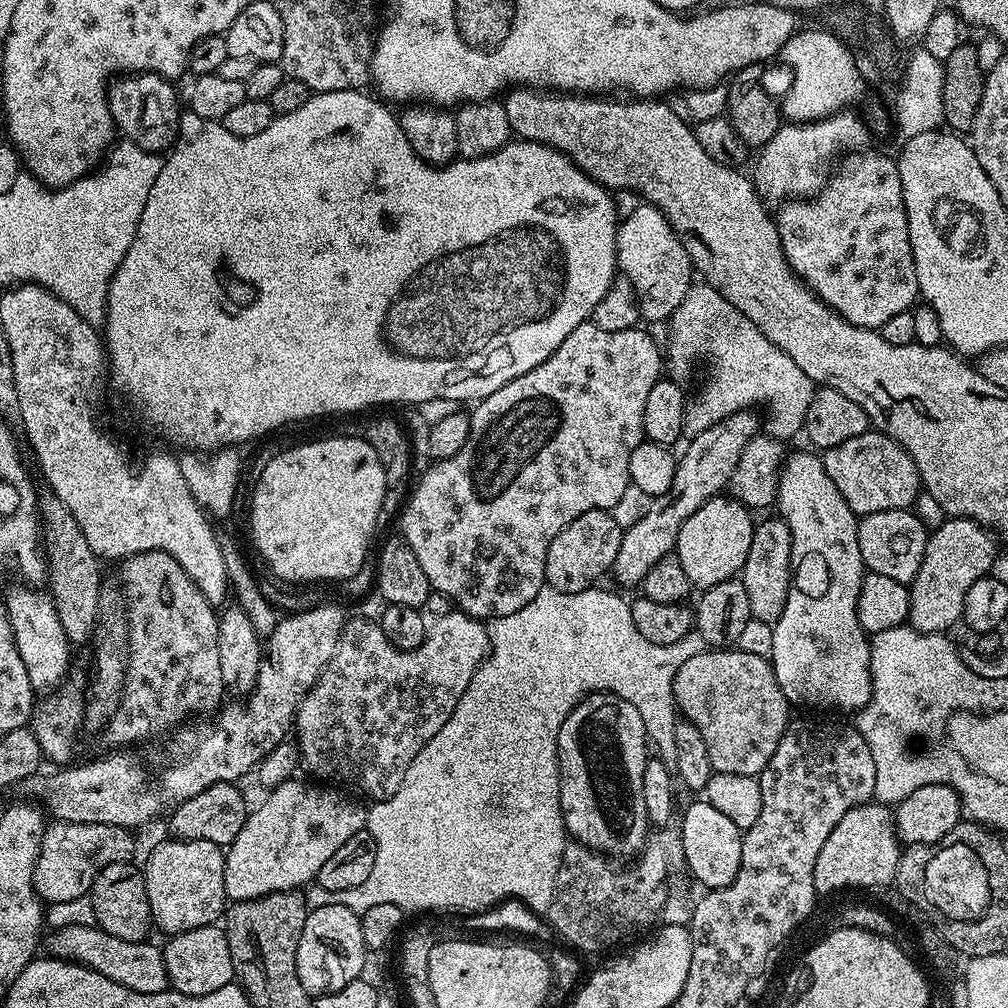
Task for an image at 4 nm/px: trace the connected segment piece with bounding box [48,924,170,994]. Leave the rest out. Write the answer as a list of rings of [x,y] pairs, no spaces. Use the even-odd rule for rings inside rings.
[[[96,924],[90,926],[70,926],[57,928],[51,933],[48,948],[53,957],[62,960],[75,960],[77,964],[84,964],[110,978],[114,982],[124,984],[128,988],[135,988],[142,994],[158,994],[169,991],[170,981],[164,953],[159,947],[155,948],[152,942],[126,942],[114,938],[108,932],[103,932]]]

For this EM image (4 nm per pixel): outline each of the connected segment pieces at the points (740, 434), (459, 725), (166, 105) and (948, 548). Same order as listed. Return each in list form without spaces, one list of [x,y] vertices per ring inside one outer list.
[[[747,411],[735,412],[725,420],[711,424],[706,430],[691,437],[685,450],[676,462],[674,482],[666,494],[655,497],[650,511],[635,526],[625,529],[622,545],[615,555],[614,573],[612,578],[622,586],[639,587],[650,572],[650,568],[664,556],[673,553],[678,538],[678,530],[682,522],[694,510],[698,510],[714,496],[719,496],[728,487],[728,480],[738,465],[739,455],[743,447],[750,442],[752,436],[761,431],[762,424],[751,420]]]
[[[545,586],[533,600],[522,606],[522,610],[496,617],[487,625],[487,630],[487,643],[492,644],[492,653],[489,656],[487,653],[486,659],[477,668],[458,706],[454,706],[454,714],[450,714],[446,726],[442,726],[442,730],[438,730],[438,734],[434,734],[434,738],[430,738],[430,742],[422,746],[418,758],[410,762],[410,770],[406,770],[406,778],[402,778],[393,796],[387,800],[375,801],[371,805],[372,809],[370,807],[367,809],[366,829],[371,836],[371,843],[376,846],[376,861],[373,862],[368,877],[361,884],[356,884],[345,892],[334,893],[330,896],[331,903],[345,904],[350,911],[357,914],[363,914],[366,910],[370,910],[370,906],[379,906],[381,902],[390,902],[399,908],[403,904],[408,904],[408,914],[419,914],[423,908],[437,908],[441,914],[447,912],[458,914],[464,908],[476,908],[479,904],[488,904],[488,900],[496,900],[496,896],[508,896],[508,892],[512,892],[522,898],[525,909],[532,911],[533,908],[540,914],[547,913],[556,889],[556,875],[560,869],[560,862],[564,859],[566,843],[564,811],[560,808],[560,763],[556,757],[558,730],[562,722],[566,722],[568,715],[576,709],[577,704],[585,696],[591,696],[594,692],[611,692],[620,698],[627,697],[632,694],[628,692],[636,692],[639,688],[646,687],[648,680],[655,678],[657,668],[660,671],[660,716],[645,715],[645,726],[655,747],[657,744],[660,748],[675,749],[675,726],[678,716],[674,711],[672,683],[682,662],[686,662],[686,658],[694,658],[694,654],[702,651],[699,643],[681,642],[674,646],[654,646],[637,642],[640,640],[640,635],[634,626],[631,603],[627,599],[624,601],[616,592],[603,592],[600,586],[593,586],[581,592],[560,592],[557,588]]]
[[[153,72],[128,74],[117,79],[108,89],[108,105],[119,135],[127,143],[139,146],[143,152],[167,153],[180,134],[182,100],[176,97],[176,86],[173,81]]]
[[[948,518],[944,523],[931,529],[926,542],[926,554],[922,558],[922,566],[918,566],[918,574],[911,582],[908,597],[910,598],[910,610],[908,611],[907,623],[916,632],[947,633],[947,628],[961,623],[966,602],[966,590],[978,582],[978,578],[989,575],[992,572],[992,564],[998,555],[998,540],[989,529],[975,520],[963,518]]]

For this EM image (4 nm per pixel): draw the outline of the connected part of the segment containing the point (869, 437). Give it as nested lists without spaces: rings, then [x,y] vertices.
[[[869,430],[863,432],[858,438],[850,438],[850,442],[842,442],[842,446],[823,449],[822,459],[831,481],[837,486],[838,492],[842,494],[842,498],[846,500],[850,510],[855,512],[857,517],[895,508],[911,509],[916,503],[917,496],[922,492],[916,463],[902,445],[895,444],[883,432]]]

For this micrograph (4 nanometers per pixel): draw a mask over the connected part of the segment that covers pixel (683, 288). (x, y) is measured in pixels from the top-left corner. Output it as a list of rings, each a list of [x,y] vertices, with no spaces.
[[[647,202],[619,221],[616,230],[616,267],[630,280],[636,295],[639,315],[644,320],[671,321],[674,310],[682,306],[694,283],[692,260],[670,222]]]

